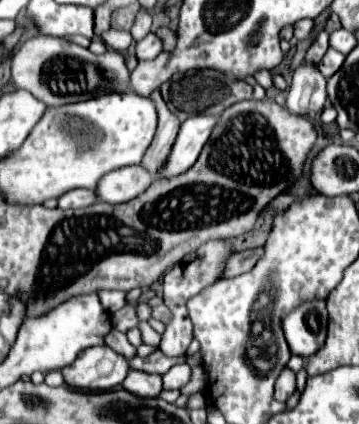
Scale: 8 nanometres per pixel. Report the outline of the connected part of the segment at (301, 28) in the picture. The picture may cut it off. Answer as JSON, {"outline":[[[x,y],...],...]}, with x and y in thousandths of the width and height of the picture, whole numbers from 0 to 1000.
{"outline":[[[841,45],[819,57],[819,85],[827,94],[847,94],[861,87],[875,64],[875,47]]]}

